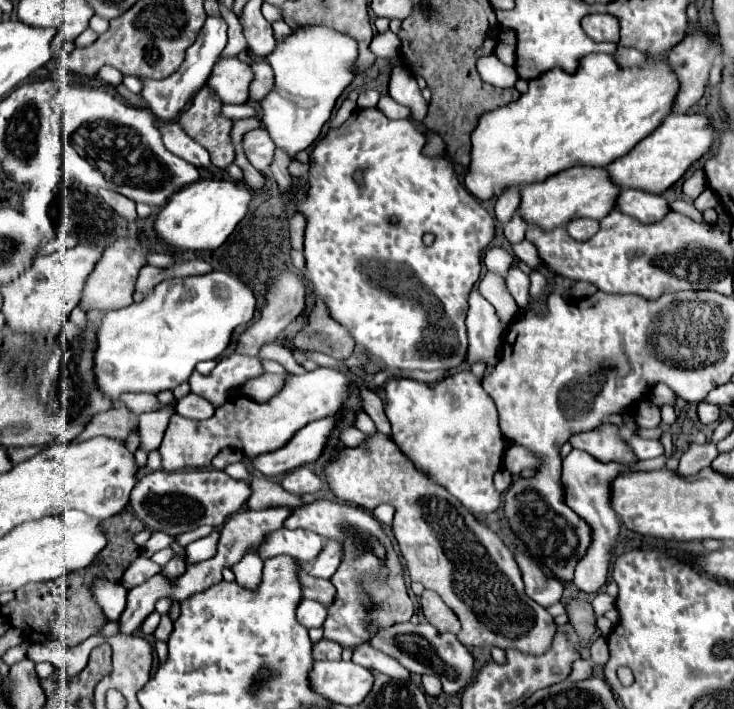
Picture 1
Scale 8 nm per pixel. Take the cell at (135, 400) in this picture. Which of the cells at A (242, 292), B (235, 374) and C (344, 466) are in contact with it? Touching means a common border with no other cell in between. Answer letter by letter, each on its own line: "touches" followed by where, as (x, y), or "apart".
A: touches (136, 392)
B: apart
C: apart

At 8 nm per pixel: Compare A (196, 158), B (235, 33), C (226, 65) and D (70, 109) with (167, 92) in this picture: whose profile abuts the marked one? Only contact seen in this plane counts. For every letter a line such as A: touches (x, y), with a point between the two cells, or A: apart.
A: touches (167, 121)
B: touches (227, 34)
C: touches (211, 70)
D: touches (152, 113)

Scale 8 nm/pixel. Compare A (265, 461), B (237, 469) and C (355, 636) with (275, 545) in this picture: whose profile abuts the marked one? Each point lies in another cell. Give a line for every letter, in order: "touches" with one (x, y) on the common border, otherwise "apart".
A: apart
B: apart
C: touches (306, 529)

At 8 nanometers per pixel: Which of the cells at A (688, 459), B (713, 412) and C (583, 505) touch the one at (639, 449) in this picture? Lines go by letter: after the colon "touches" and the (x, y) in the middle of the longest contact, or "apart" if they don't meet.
A: apart
B: apart
C: touches (650, 458)

